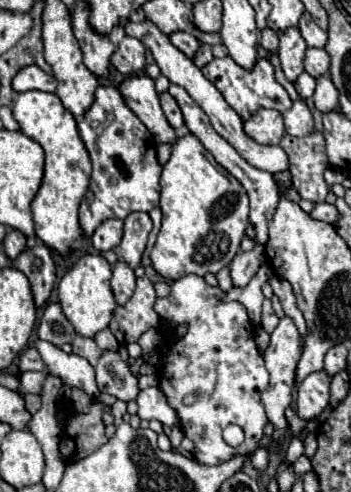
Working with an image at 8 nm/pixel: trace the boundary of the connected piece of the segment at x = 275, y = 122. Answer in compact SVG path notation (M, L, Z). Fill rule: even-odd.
M261 109L249 121L245 121L245 133L263 145L279 145L281 127L283 115L273 109Z

